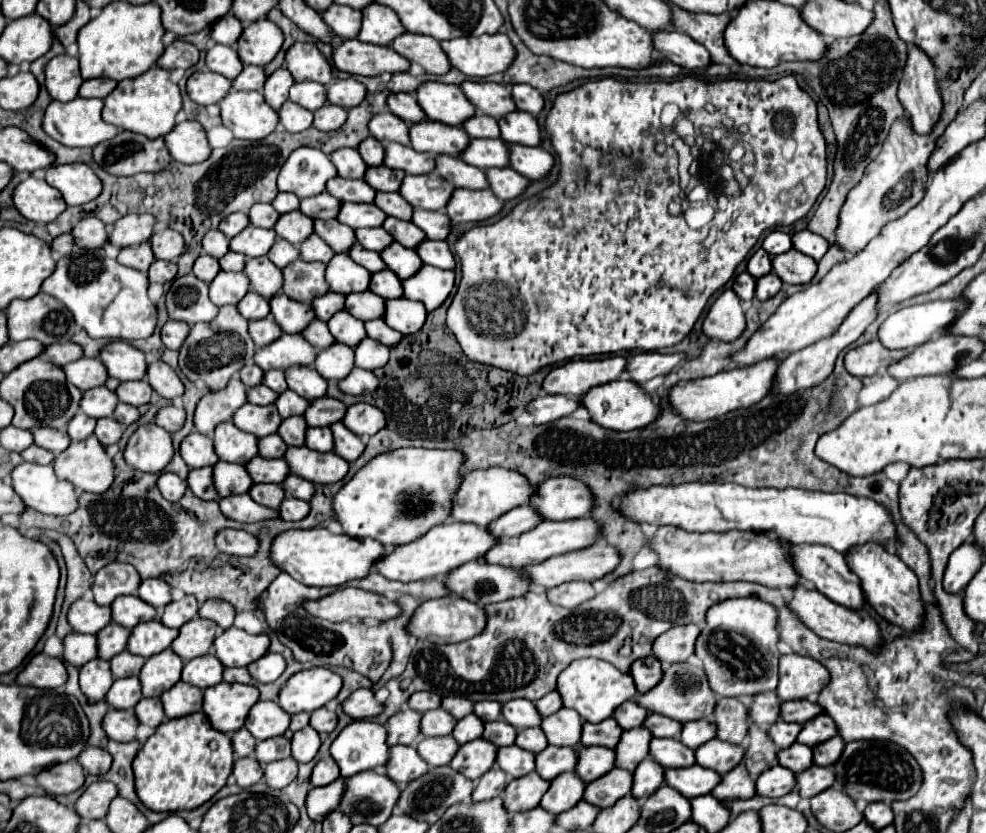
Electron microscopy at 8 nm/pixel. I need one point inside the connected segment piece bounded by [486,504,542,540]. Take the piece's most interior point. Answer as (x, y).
(518, 520)

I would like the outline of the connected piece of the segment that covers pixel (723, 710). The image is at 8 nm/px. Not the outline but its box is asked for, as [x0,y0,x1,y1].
[714,698,748,744]

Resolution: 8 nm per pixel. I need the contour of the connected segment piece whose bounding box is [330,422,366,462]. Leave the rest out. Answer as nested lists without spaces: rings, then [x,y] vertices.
[[[342,422],[332,424],[330,430],[334,434],[334,452],[338,456],[342,456],[344,460],[354,462],[362,454],[362,450],[366,448],[364,440],[358,438],[354,432],[350,432]]]

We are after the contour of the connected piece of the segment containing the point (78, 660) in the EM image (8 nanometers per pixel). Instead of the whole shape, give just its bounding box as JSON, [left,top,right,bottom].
[62,632,96,668]

